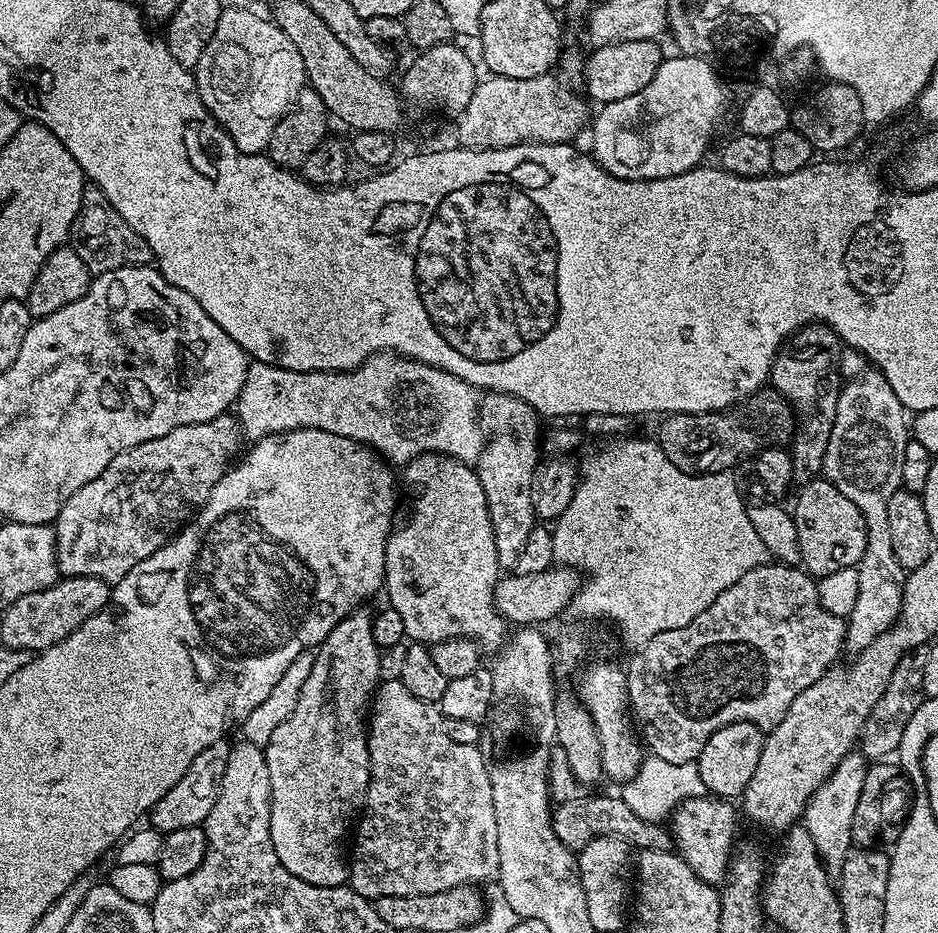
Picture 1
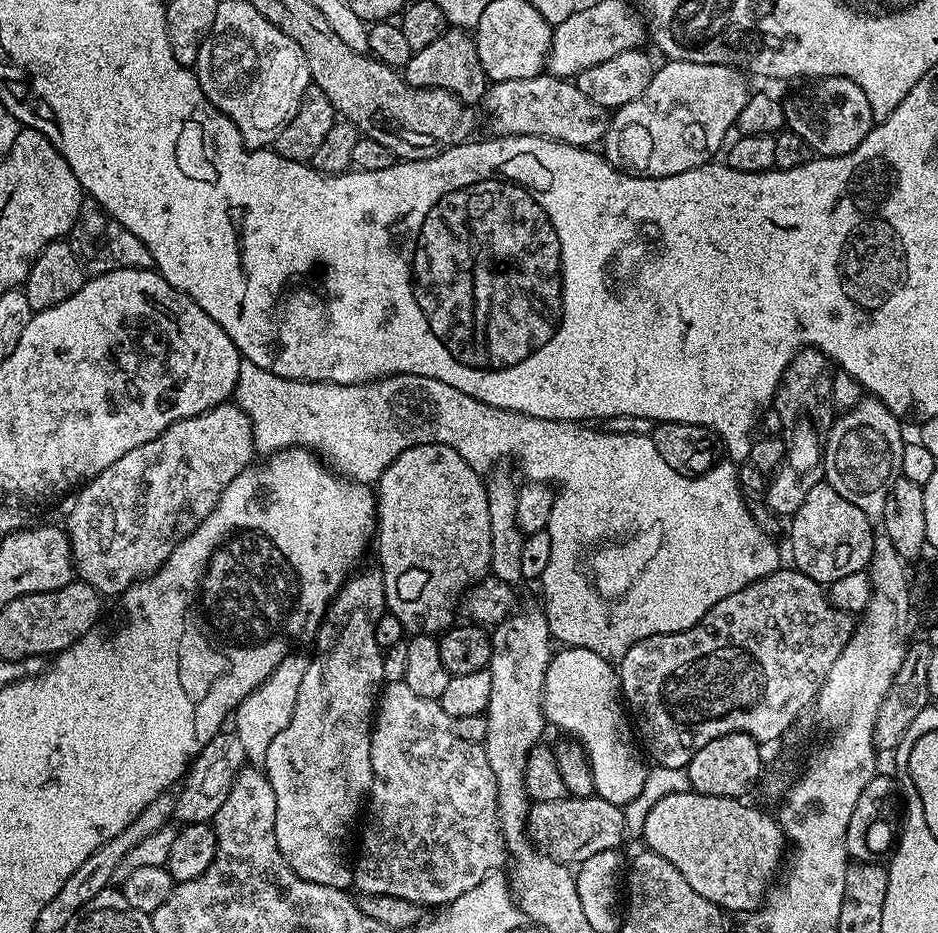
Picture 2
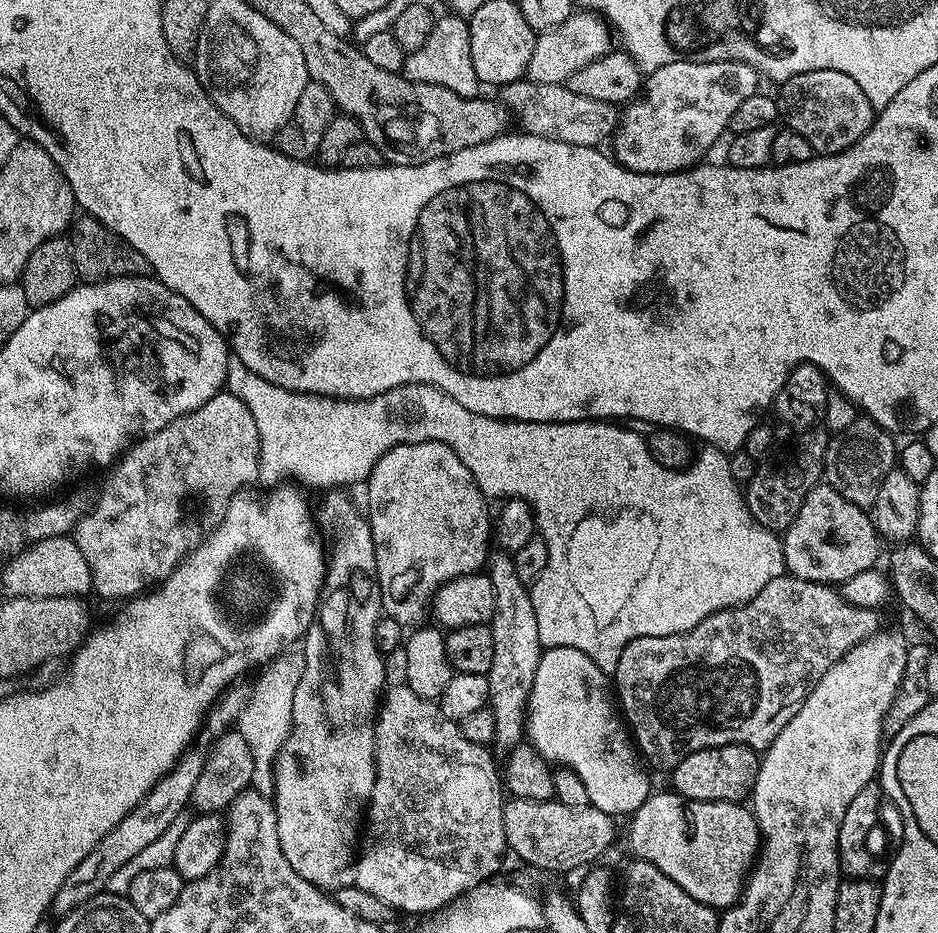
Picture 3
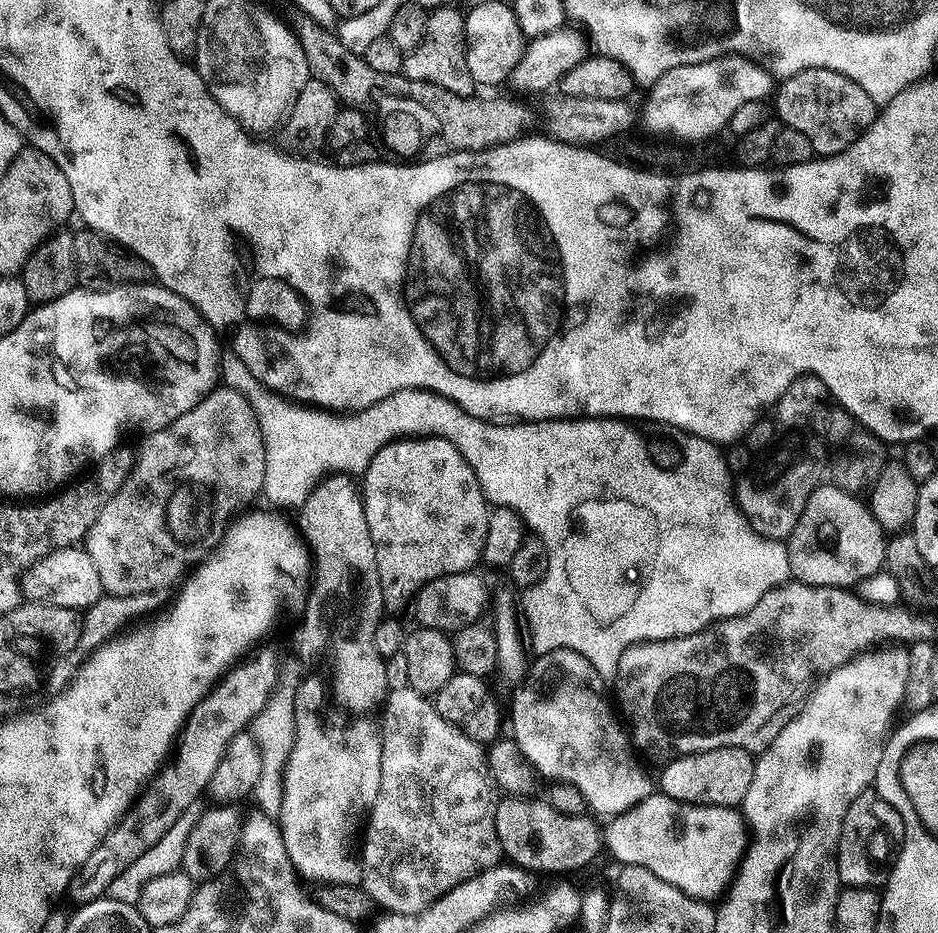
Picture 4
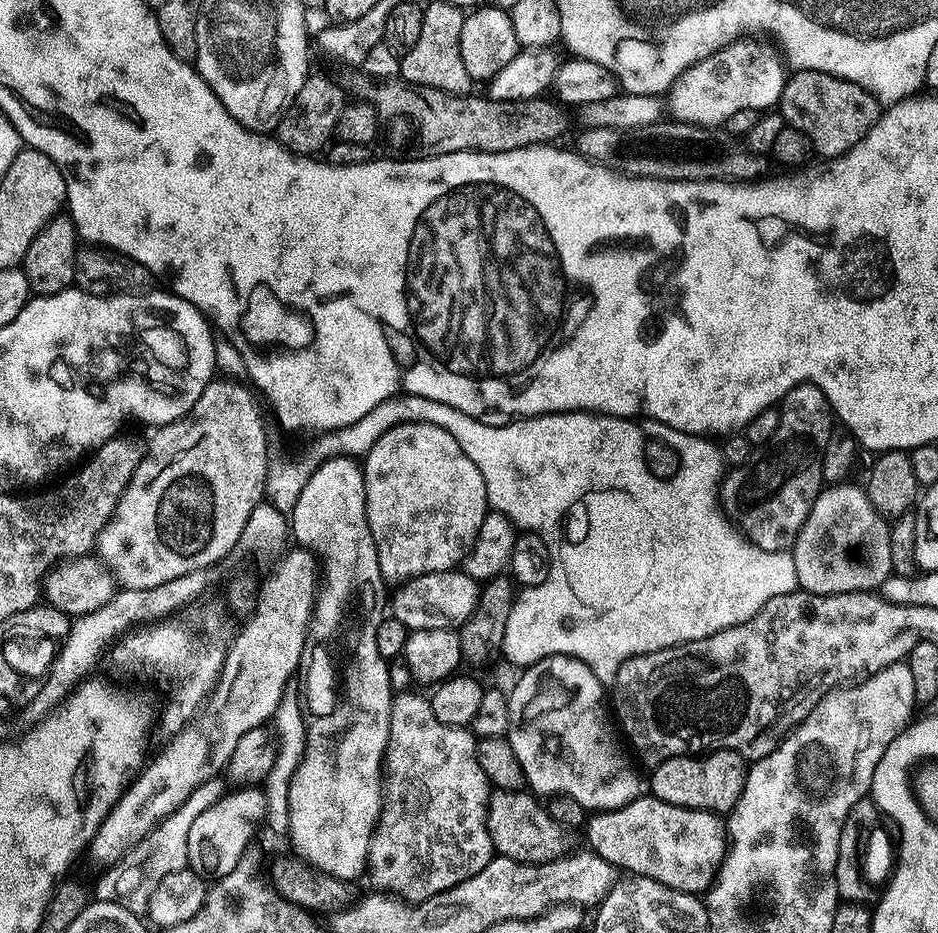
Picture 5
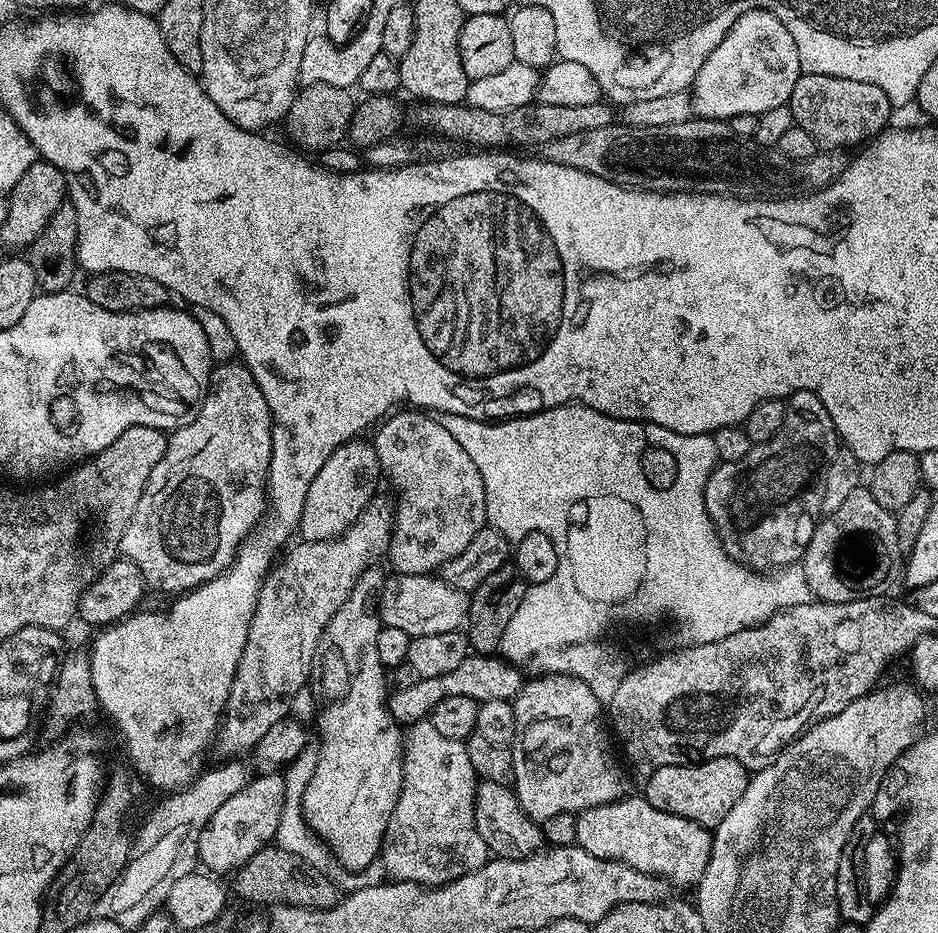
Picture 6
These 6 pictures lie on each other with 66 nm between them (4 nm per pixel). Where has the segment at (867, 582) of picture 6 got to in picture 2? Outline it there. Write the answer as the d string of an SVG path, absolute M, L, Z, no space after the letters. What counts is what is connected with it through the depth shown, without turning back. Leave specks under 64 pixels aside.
M818 483L802 500L797 512L790 516L792 522L792 560L797 572L814 578L825 586L833 584L846 574L863 572L872 561L874 550L873 521L869 520L854 502L846 502L834 486Z

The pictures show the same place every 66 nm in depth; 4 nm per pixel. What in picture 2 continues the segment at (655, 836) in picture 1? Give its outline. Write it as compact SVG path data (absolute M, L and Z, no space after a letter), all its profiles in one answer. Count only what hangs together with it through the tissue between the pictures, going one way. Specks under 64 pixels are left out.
M565 796L563 800L535 801L528 810L527 833L535 847L554 858L560 864L578 866L594 854L602 854L611 848L619 849L625 843L623 836L624 809L614 802L606 802L601 796Z

